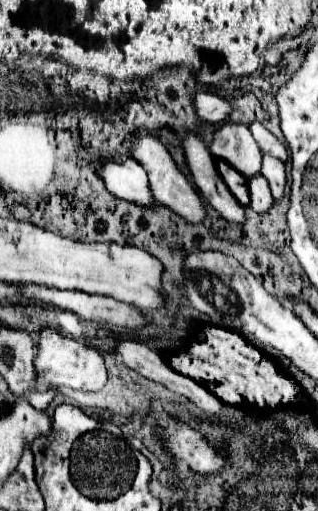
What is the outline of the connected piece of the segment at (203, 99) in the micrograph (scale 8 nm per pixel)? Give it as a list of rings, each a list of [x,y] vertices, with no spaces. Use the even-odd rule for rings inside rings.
[[[198,93],[196,95],[196,113],[202,121],[224,123],[232,113],[232,103],[216,93]]]

